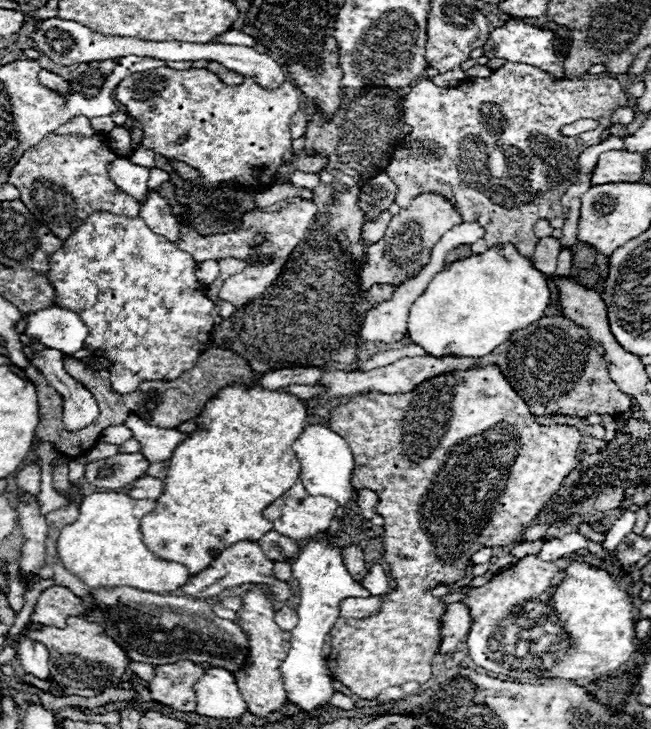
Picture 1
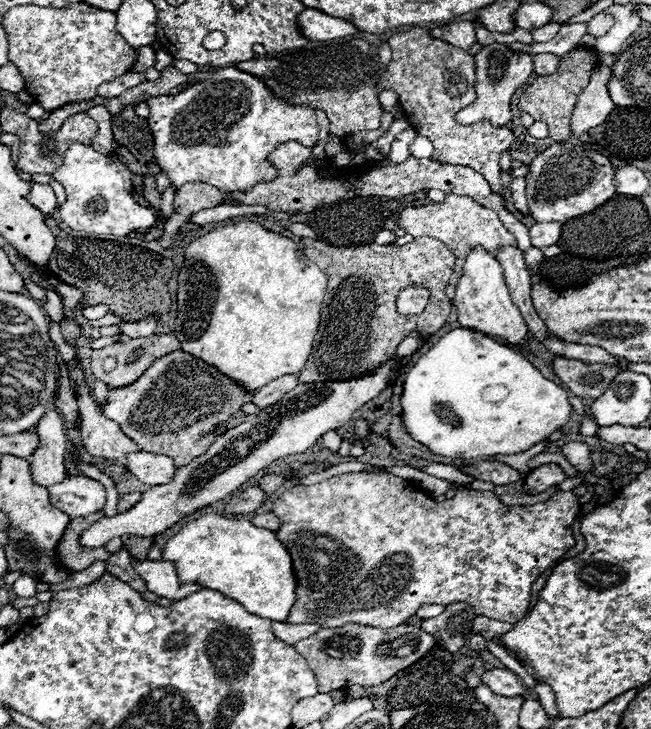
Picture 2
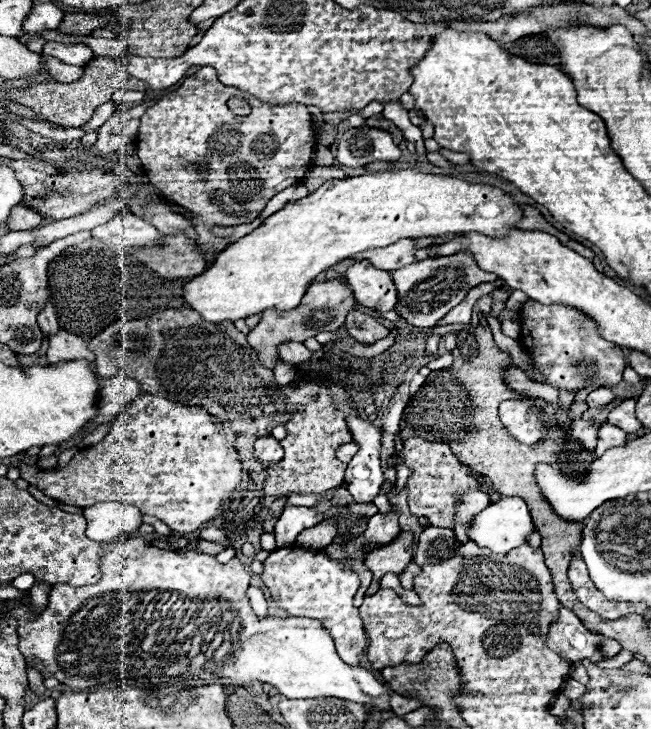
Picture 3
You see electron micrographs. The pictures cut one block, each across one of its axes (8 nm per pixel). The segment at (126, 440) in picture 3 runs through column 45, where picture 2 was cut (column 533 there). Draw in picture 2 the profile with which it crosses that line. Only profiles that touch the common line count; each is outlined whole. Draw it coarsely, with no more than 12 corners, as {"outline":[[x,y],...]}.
{"outline":[[542,464],[526,474],[530,494],[566,480],[558,464]]}

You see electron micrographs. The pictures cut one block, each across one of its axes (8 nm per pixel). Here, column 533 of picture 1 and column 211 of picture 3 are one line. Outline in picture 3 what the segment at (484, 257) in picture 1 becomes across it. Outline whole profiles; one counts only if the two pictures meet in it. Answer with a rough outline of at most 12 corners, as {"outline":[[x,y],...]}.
{"outline":[[418,170],[324,182],[182,286],[206,322],[292,310],[402,238],[504,238],[522,208]]}

